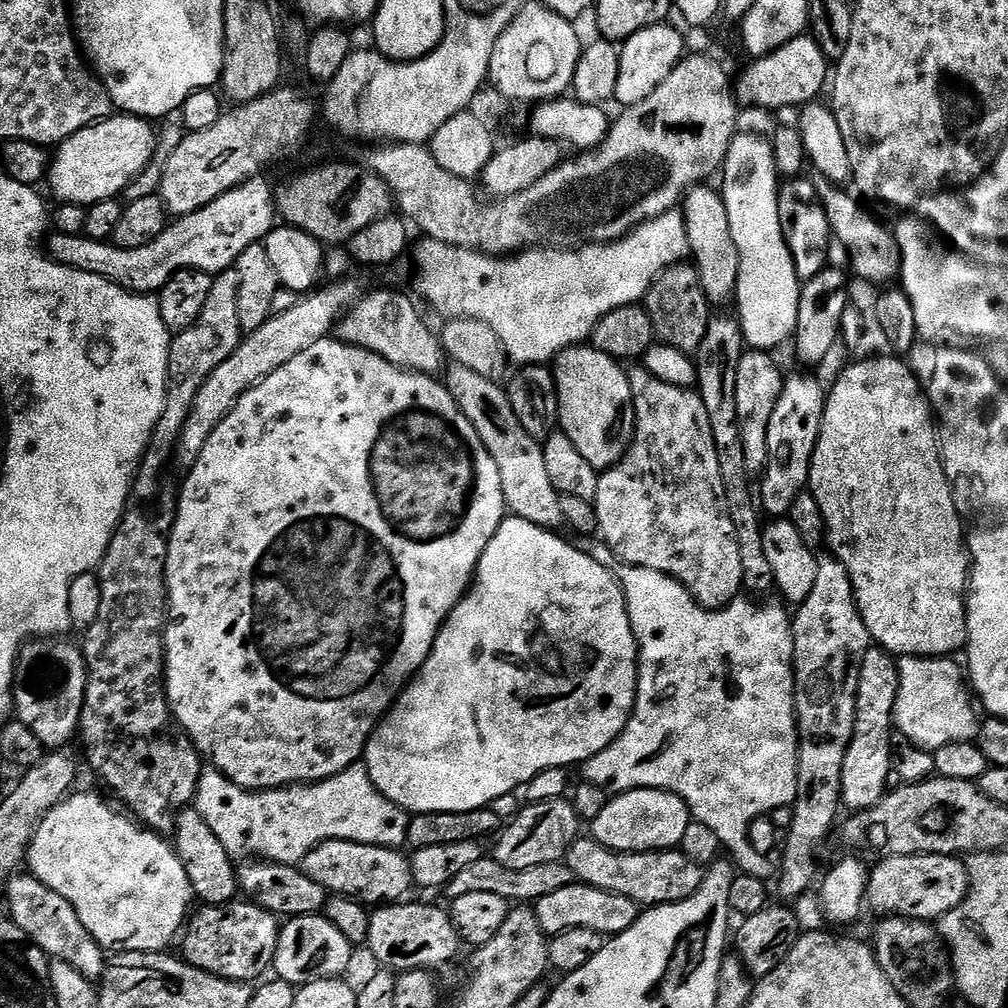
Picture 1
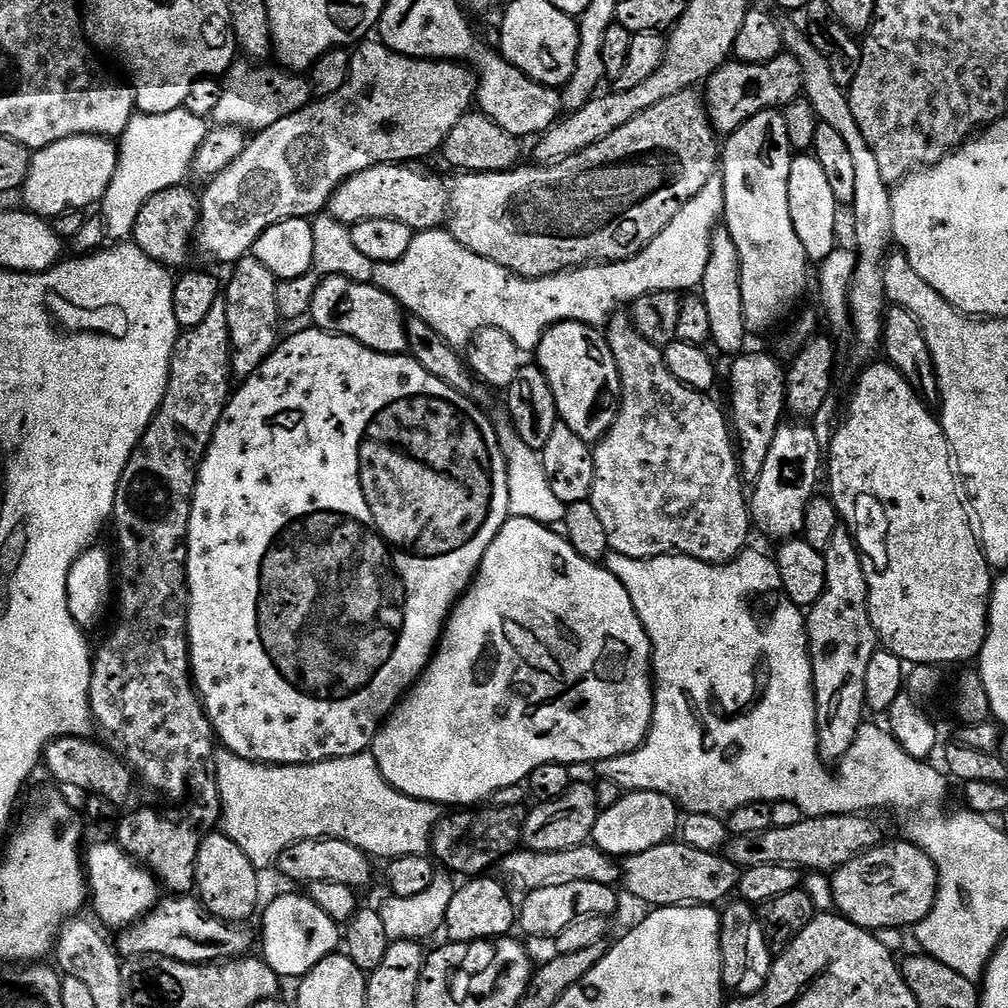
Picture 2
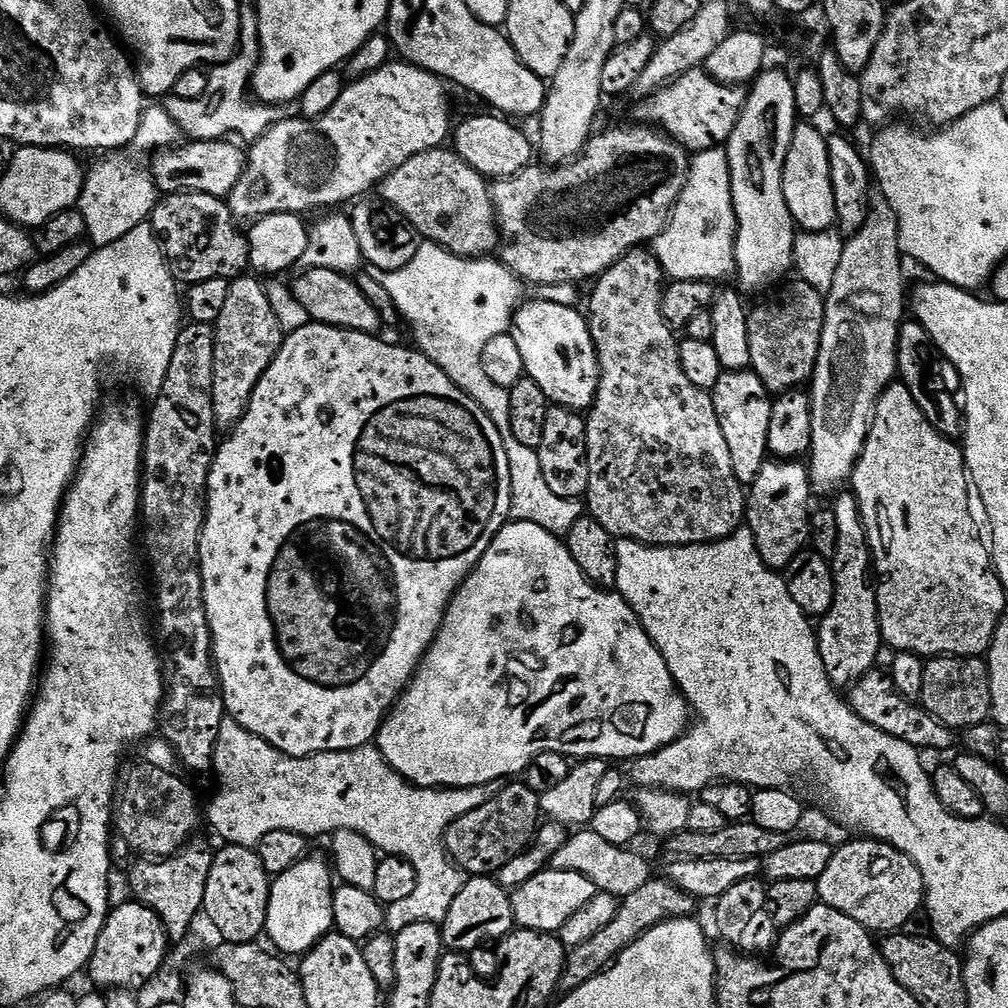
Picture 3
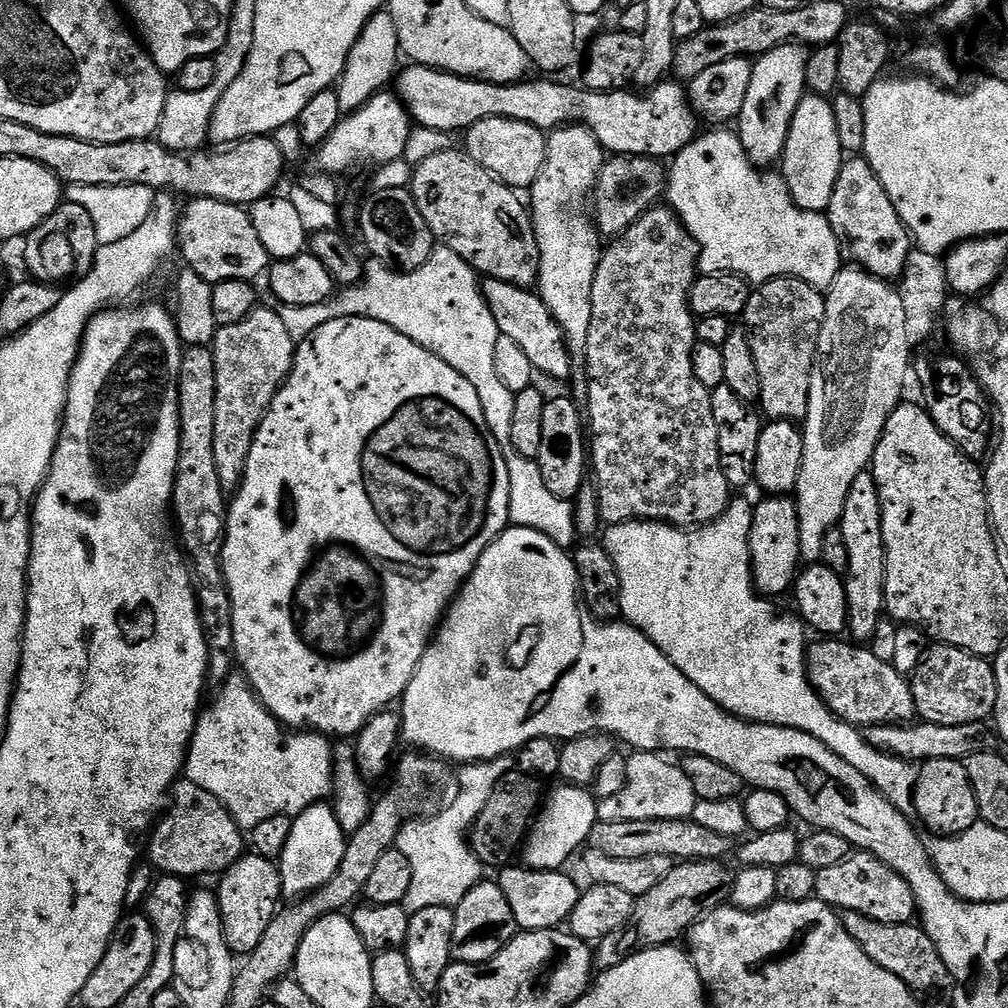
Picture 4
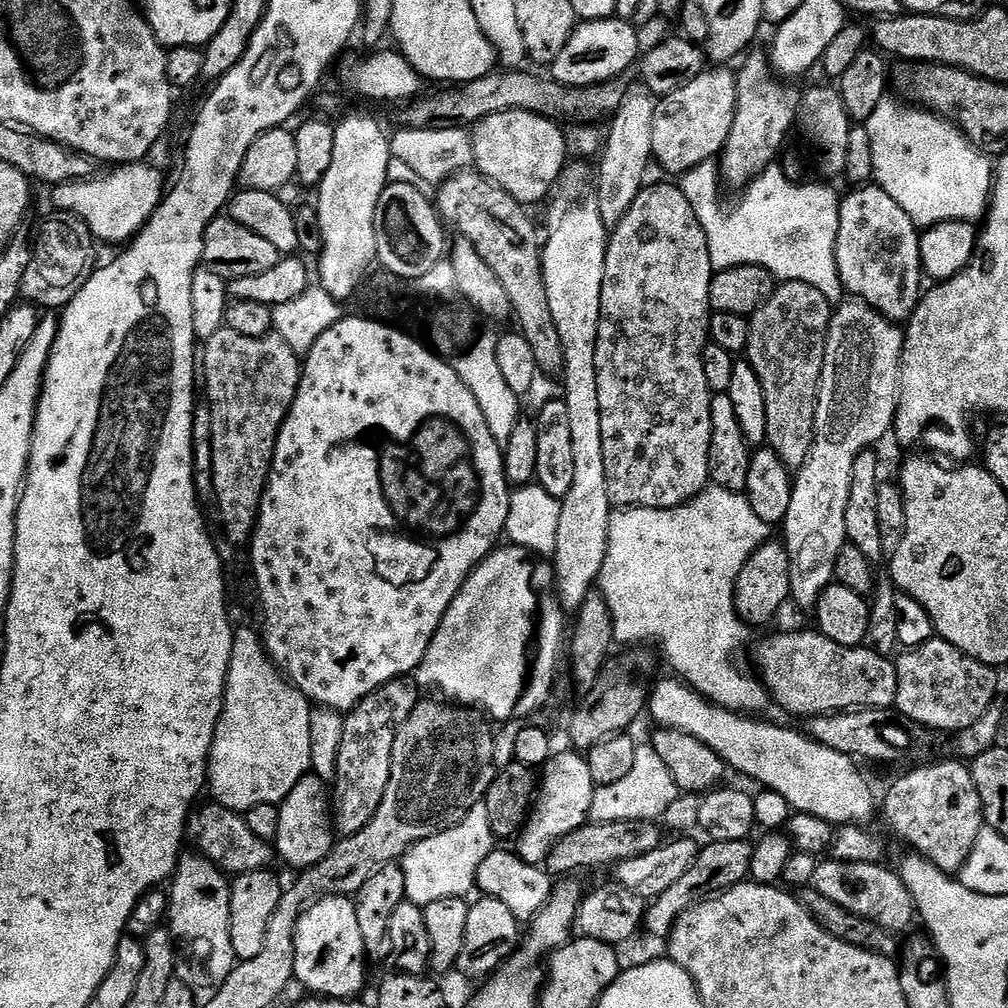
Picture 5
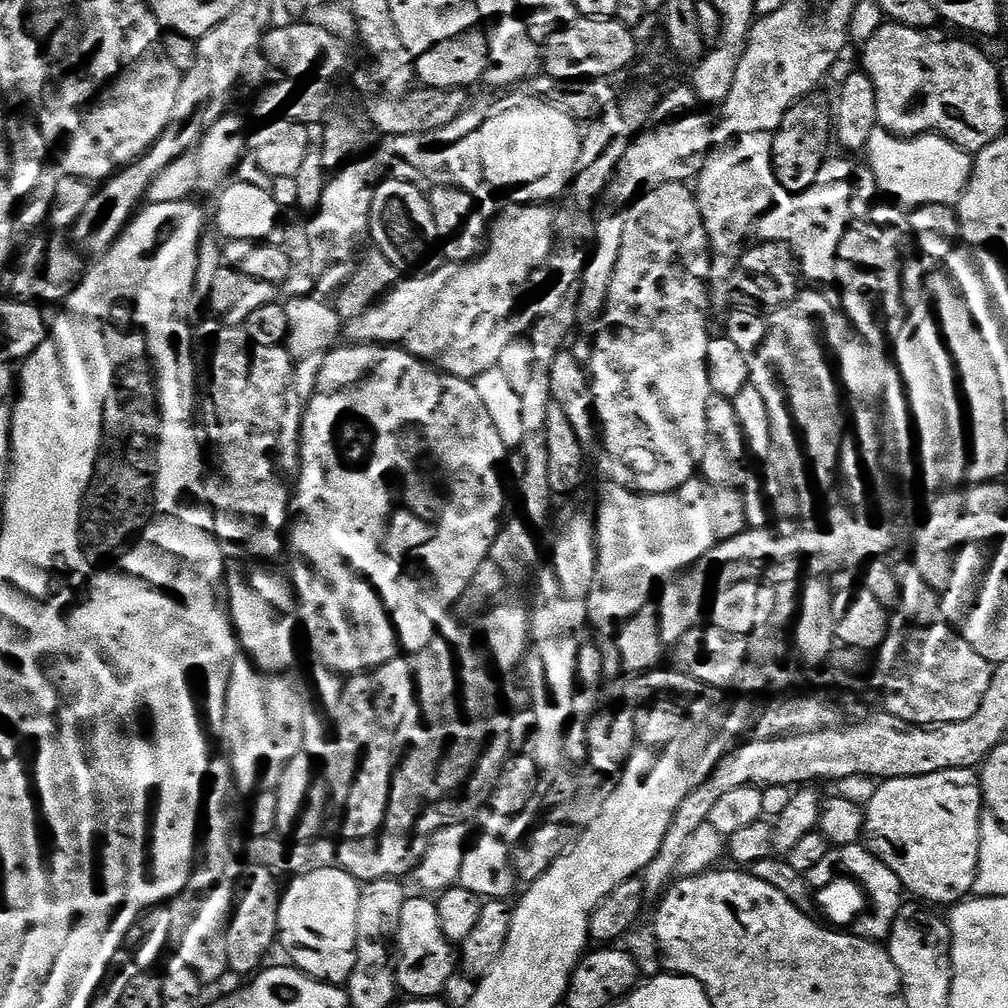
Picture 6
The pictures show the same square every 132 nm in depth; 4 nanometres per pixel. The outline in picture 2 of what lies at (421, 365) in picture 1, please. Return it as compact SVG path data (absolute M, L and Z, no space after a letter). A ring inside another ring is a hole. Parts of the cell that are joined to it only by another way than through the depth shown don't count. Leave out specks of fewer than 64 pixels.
M325 276L314 290L310 311L311 323L323 332L335 332L354 338L362 346L391 356L407 353L407 326L405 309L388 292L375 283L354 282L342 276Z

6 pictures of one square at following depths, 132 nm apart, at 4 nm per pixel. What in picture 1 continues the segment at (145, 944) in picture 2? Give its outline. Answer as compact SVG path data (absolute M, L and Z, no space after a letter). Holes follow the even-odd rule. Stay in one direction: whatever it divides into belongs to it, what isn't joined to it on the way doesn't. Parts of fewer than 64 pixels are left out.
M240 903L197 907L183 929L178 948L184 951L181 952L183 959L203 972L227 980L256 982L267 977L275 965L282 924L273 912L260 904Z

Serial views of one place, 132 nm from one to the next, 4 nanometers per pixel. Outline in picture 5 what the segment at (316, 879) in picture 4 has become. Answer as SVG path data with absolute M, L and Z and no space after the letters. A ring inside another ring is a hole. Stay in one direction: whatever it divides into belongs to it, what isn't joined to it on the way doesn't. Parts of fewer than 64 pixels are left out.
M315 774L303 776L290 794L279 805L278 834L274 841L274 852L295 870L314 867L326 854L330 854L334 843L334 821L330 811L330 788Z

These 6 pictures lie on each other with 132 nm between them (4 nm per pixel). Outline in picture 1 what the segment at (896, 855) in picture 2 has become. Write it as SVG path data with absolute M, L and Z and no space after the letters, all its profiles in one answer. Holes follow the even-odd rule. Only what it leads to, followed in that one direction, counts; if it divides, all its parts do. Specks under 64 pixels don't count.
M885 856L877 864L880 865L867 873L866 904L884 916L936 922L962 903L968 893L968 865L956 856Z

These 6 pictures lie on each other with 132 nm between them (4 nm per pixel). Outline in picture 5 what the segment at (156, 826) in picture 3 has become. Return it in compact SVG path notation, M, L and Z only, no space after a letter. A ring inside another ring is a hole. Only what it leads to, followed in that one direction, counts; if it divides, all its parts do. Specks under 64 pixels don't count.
M208 802L205 808L197 807L186 825L187 835L193 840L200 855L214 862L229 877L235 878L251 872L263 872L273 867L274 848L269 841L258 838L250 831L241 813L223 808L221 804Z

